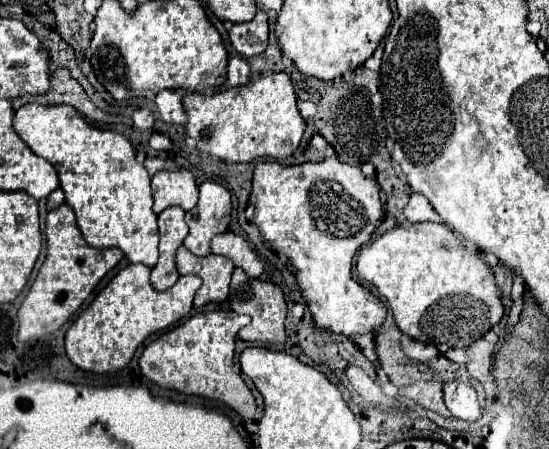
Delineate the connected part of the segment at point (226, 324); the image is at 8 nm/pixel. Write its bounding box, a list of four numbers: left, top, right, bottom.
[140,310,256,418]

